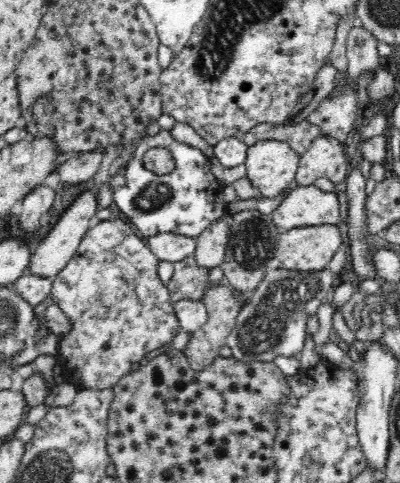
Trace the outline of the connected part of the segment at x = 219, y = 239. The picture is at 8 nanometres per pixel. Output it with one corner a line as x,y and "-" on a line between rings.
231,216
217,219
208,229
195,238
193,253
197,265
209,270
219,266
225,258
230,233

